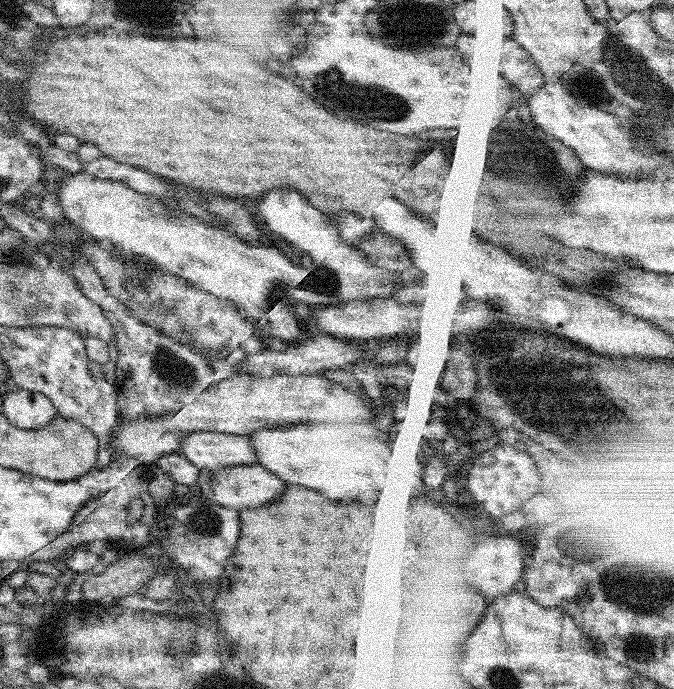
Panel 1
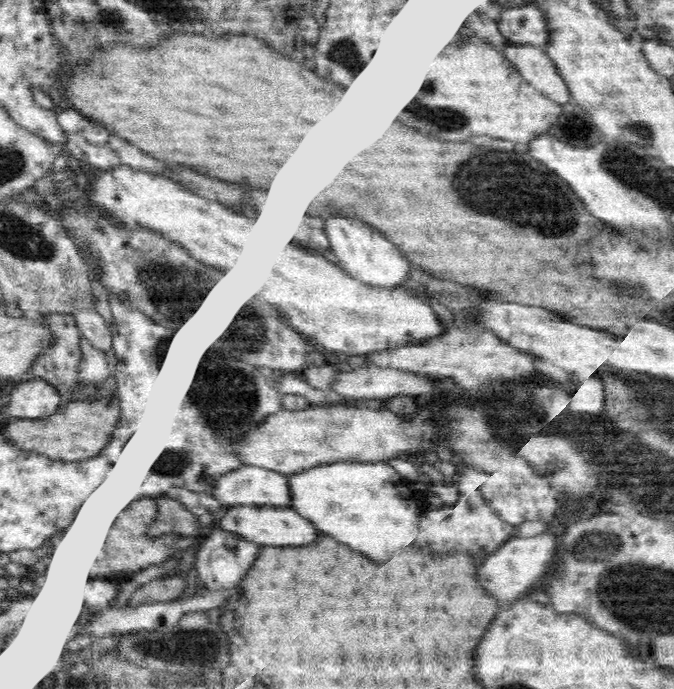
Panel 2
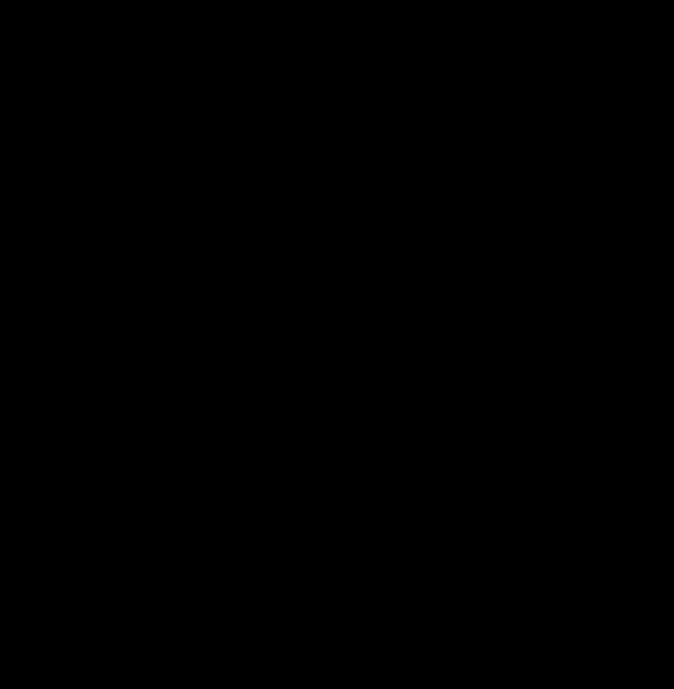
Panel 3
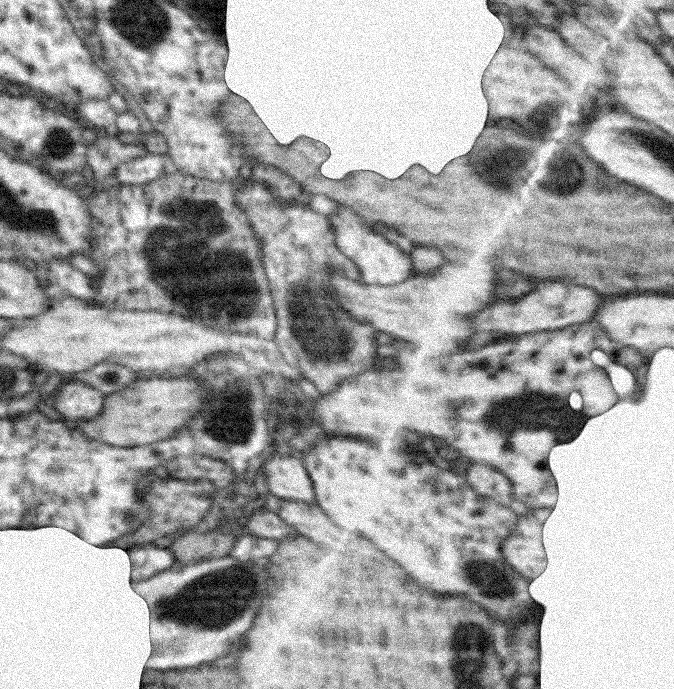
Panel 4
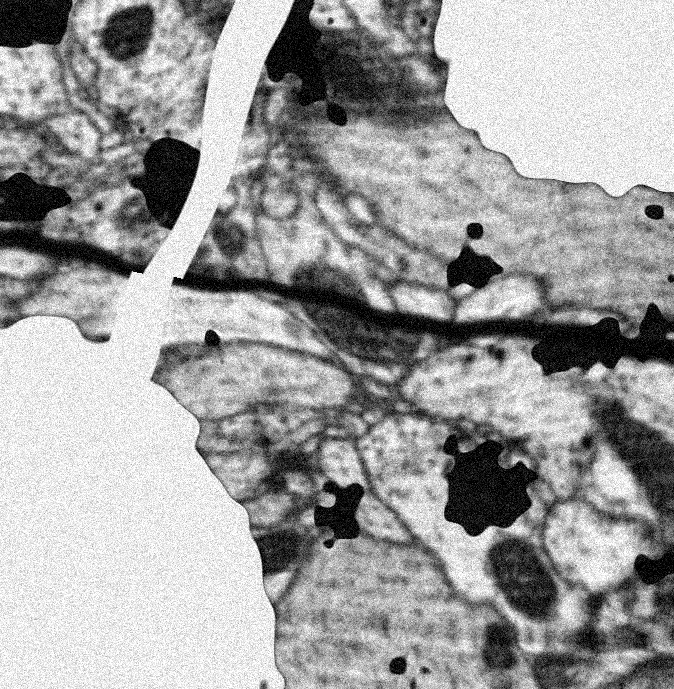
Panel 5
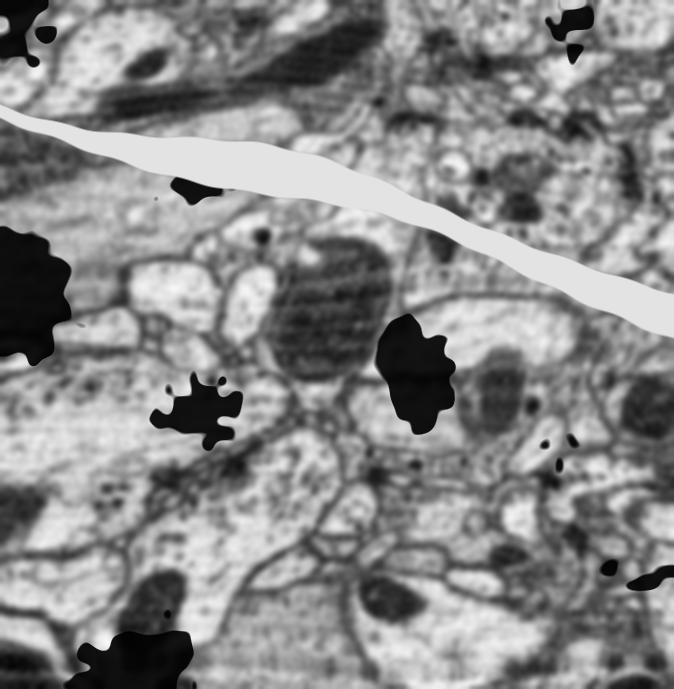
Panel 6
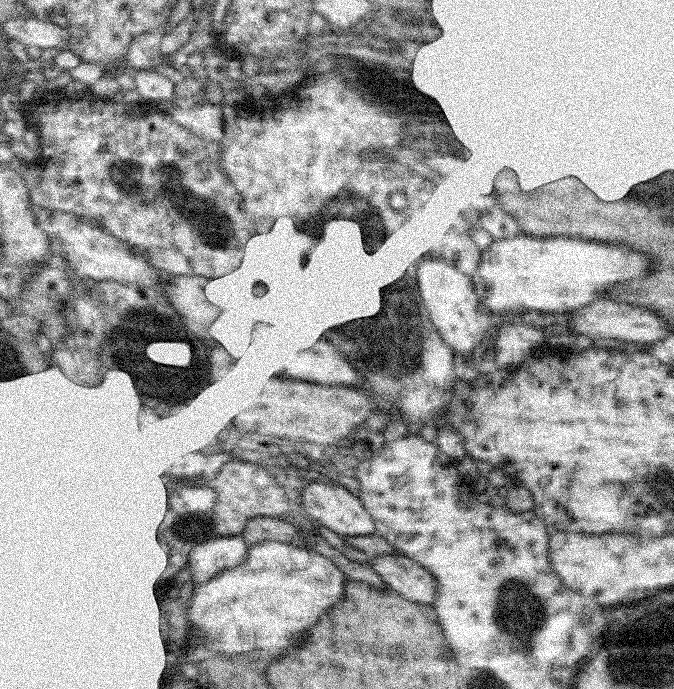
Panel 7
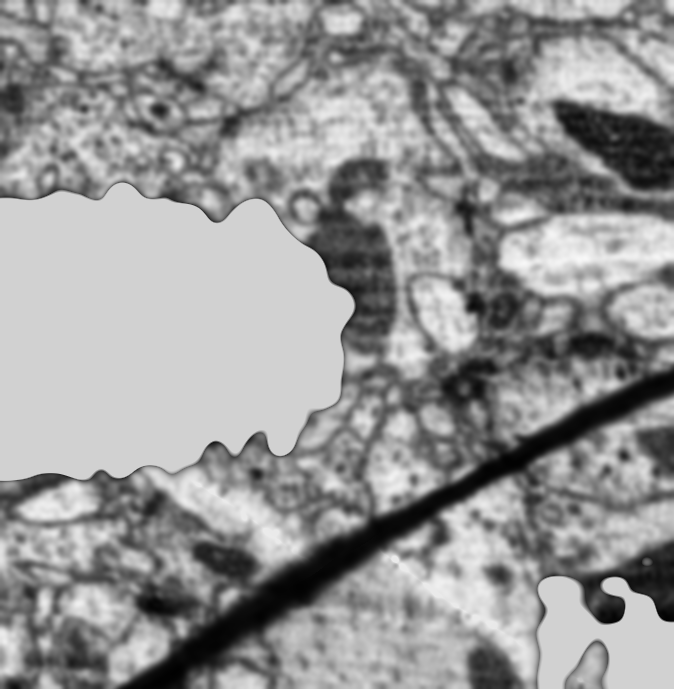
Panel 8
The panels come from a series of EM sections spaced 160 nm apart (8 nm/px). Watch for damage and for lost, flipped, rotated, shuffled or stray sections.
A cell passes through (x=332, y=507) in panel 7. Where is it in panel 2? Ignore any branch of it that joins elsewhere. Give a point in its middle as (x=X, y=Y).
(x=254, y=486)

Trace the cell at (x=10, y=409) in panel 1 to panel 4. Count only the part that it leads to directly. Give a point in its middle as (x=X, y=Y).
(x=77, y=401)

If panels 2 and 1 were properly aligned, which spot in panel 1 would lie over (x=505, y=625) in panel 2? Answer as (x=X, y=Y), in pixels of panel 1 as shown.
(x=506, y=616)

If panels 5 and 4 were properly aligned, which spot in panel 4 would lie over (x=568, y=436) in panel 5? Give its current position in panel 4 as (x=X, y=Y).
(x=541, y=454)

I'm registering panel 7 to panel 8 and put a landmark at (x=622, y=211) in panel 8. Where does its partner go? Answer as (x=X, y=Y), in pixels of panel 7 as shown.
(x=624, y=226)

